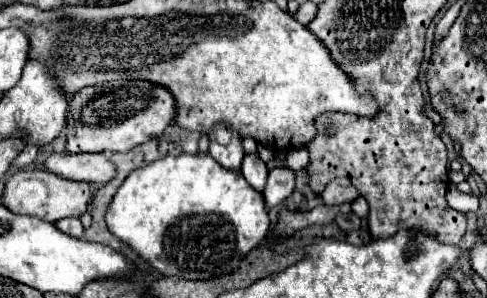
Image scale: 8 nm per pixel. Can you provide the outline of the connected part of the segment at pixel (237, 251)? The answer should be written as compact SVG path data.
M182 153L182 155L166 155L146 167L140 167L136 171L132 171L126 181L120 185L118 193L114 195L110 207L108 207L108 213L106 213L106 225L110 229L110 233L114 233L118 239L122 239L124 243L128 243L150 267L154 267L156 271L160 271L162 275L176 275L176 277L182 277L182 279L208 279L208 277L220 277L220 275L226 275L230 273L232 269L238 267L238 263L242 261L244 255L248 255L254 247L258 247L266 235L268 235L268 229L270 229L270 217L268 217L268 211L266 211L266 203L262 199L262 193L260 191L254 191L250 187L250 183L246 183L242 179L242 173L240 171L226 171L214 157L210 157L208 153L196 153L196 155L188 155L188 153Z

